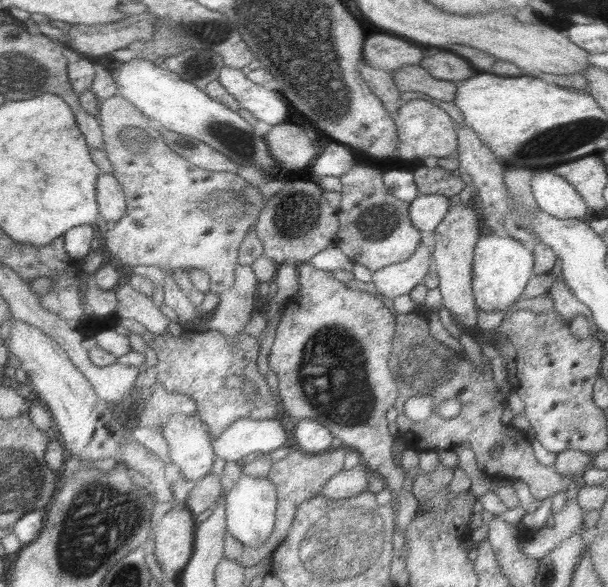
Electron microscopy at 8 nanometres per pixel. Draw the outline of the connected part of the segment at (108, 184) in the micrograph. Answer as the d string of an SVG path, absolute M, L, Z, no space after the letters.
M97 175L95 195L97 195L99 215L103 221L111 225L125 215L125 209L127 209L125 195L113 175Z

